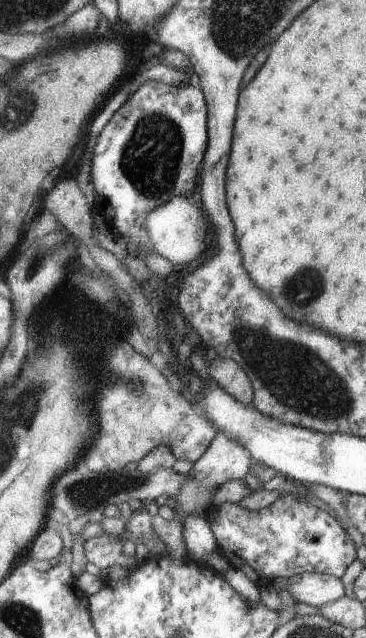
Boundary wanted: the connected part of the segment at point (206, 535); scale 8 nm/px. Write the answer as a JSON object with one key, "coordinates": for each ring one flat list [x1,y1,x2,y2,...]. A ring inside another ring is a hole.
{"coordinates":[[187,517,183,520,182,528,182,535,191,560,205,564,206,557,218,554,216,538,205,517]]}

